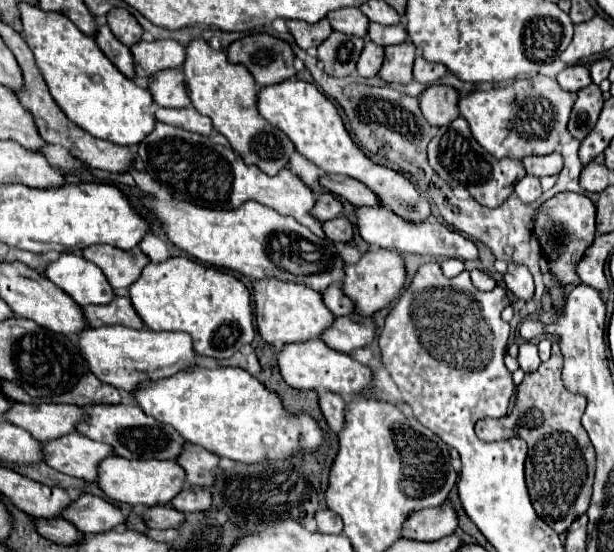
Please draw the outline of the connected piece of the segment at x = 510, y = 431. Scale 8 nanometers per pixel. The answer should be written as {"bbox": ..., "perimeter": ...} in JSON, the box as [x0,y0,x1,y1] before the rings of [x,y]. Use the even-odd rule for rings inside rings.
{"bbox":[475,344,595,534],"perimeter":[[[553,344],[551,358],[541,362],[535,372],[525,374],[523,382],[517,386],[513,412],[493,422],[479,420],[475,424],[475,434],[481,440],[505,440],[515,434],[527,442],[529,454],[525,462],[525,478],[533,508],[559,534],[567,532],[571,522],[587,512],[595,474],[595,450],[581,426],[585,398],[565,390],[561,368],[563,356],[559,344]]]}

